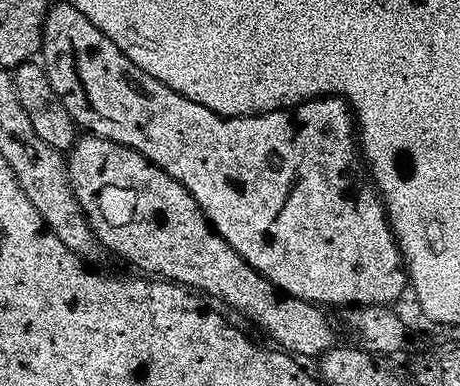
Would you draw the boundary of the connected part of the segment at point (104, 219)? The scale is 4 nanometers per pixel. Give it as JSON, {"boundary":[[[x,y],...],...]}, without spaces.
{"boundary":[[[83,133],[66,152],[65,162],[73,193],[100,244],[132,263],[136,272],[220,299],[260,327],[276,348],[292,356],[318,357],[336,346],[336,324],[327,320],[328,312],[322,306],[275,290],[214,231],[191,194],[141,153],[100,135]]]}

